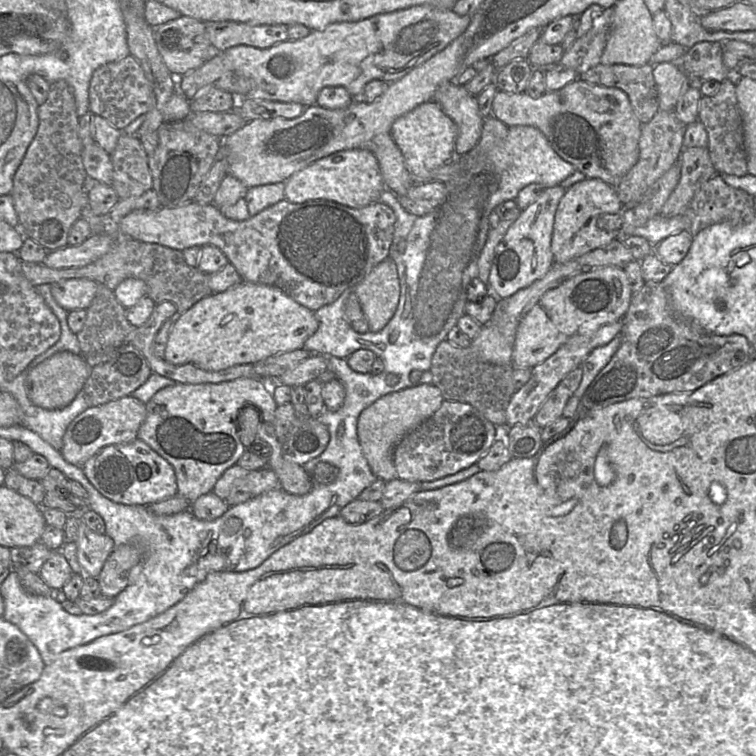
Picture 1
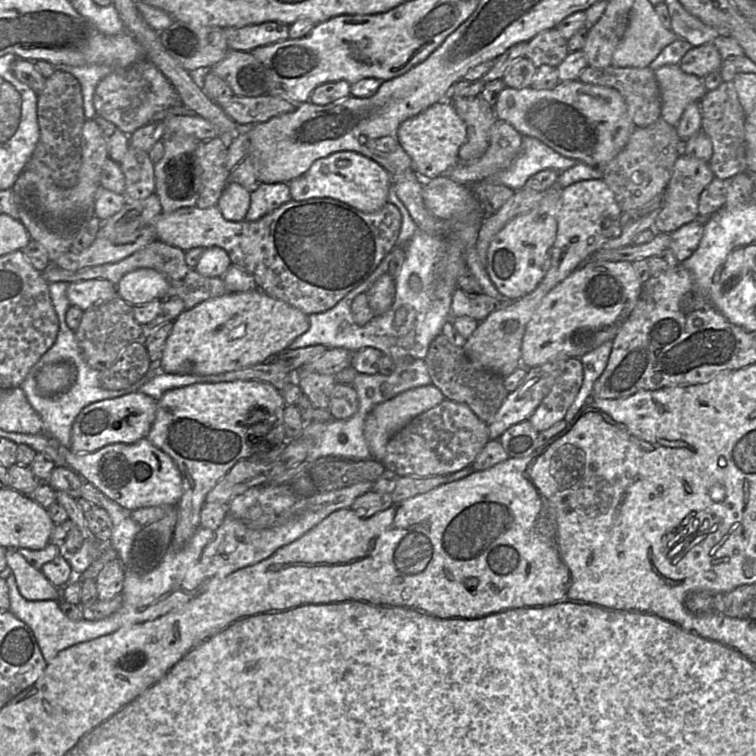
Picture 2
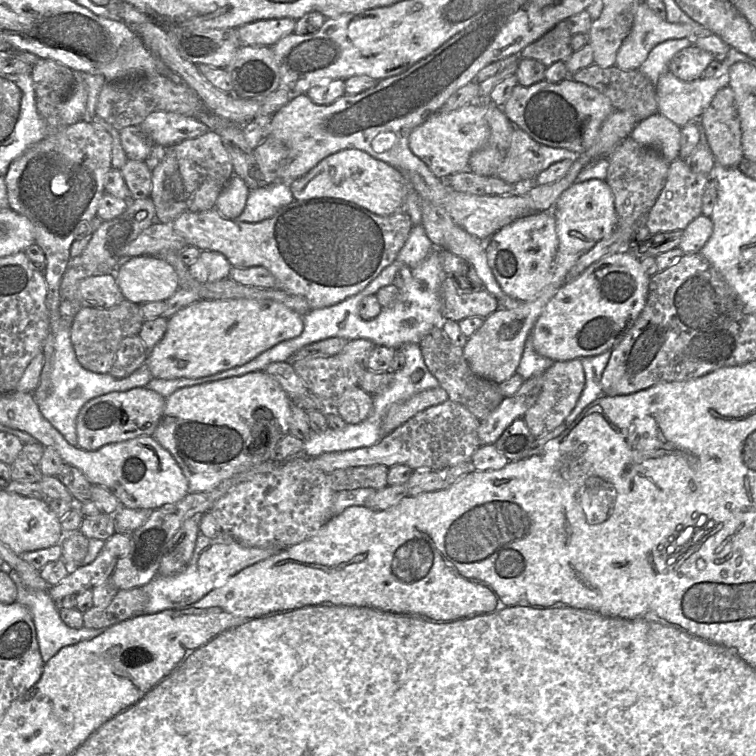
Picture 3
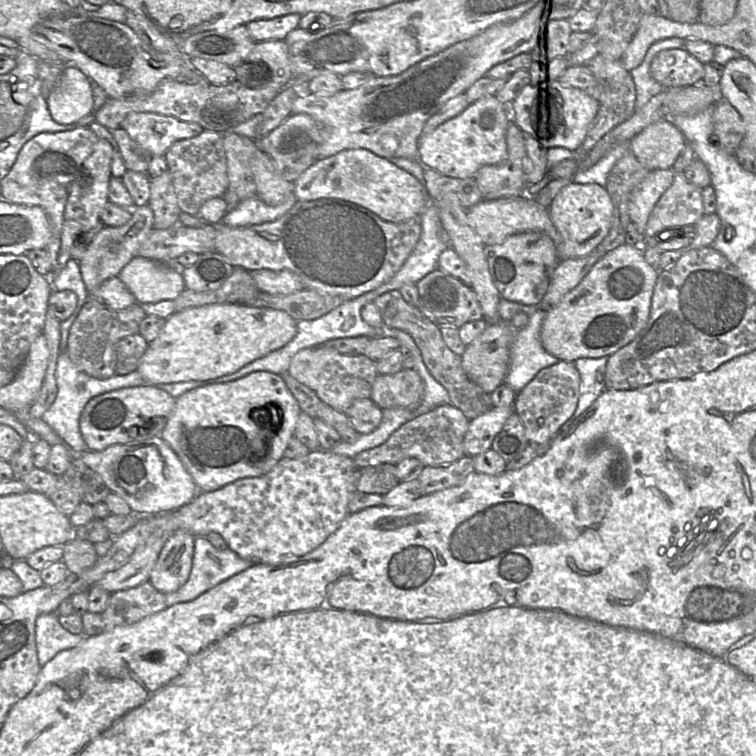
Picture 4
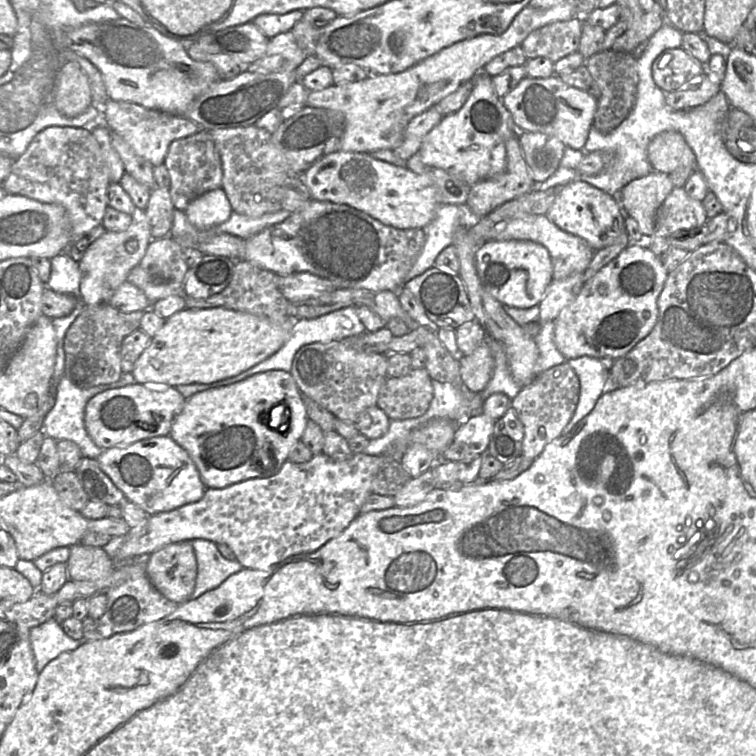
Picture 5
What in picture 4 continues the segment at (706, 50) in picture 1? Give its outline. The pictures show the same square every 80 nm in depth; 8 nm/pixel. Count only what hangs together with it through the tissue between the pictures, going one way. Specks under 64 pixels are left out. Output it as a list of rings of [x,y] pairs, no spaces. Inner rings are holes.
[[[682,49],[663,50],[650,66],[652,77],[664,88],[703,84],[704,64]]]

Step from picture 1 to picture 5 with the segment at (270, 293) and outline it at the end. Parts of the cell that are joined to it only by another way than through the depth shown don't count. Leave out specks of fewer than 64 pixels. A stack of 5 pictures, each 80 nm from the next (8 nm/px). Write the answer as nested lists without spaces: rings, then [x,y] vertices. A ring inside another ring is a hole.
[[[222,307],[181,310],[165,319],[162,328],[152,337],[148,347],[136,360],[132,375],[135,383],[175,387],[187,384],[209,384],[234,377],[277,352],[290,336],[290,327],[271,323],[250,313]]]

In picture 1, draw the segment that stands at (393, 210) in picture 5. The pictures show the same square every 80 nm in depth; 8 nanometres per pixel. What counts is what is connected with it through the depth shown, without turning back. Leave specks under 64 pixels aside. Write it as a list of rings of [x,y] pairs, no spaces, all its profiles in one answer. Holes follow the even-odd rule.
[[[356,148],[334,152],[293,174],[285,181],[285,200],[303,203],[324,199],[353,208],[362,208],[380,202],[386,189],[374,153],[368,149]]]

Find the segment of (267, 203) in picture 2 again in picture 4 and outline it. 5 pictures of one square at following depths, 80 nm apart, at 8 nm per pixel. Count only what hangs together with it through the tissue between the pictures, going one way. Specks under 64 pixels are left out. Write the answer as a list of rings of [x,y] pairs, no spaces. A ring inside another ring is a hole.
[[[293,193],[281,204],[269,206],[261,199],[249,198],[239,202],[234,209],[229,211],[222,219],[222,223],[239,228],[272,222],[282,217],[297,200]]]

